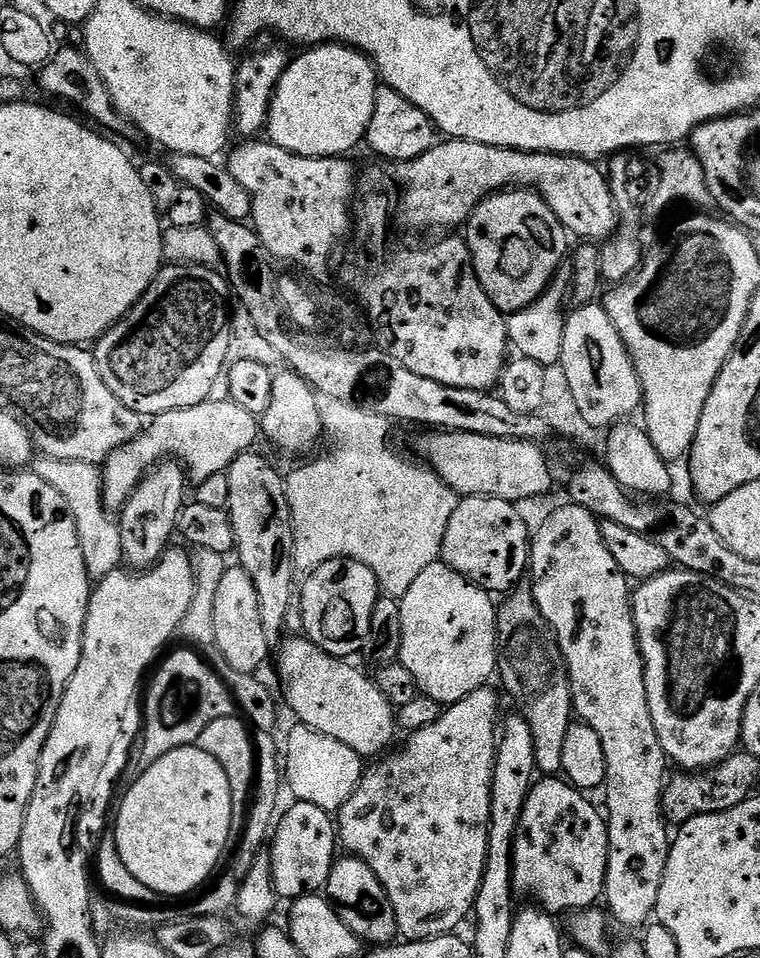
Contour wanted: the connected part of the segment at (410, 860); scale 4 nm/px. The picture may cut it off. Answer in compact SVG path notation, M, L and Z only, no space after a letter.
M488 686L479 688L474 690L474 694L459 700L457 704L447 705L446 710L441 711L438 722L430 722L430 726L422 726L422 730L411 733L407 737L408 741L397 752L389 751L383 758L369 763L365 767L364 777L360 779L360 785L356 787L351 798L341 806L338 813L338 840L343 851L358 857L362 862L366 862L366 866L370 866L370 870L374 870L378 882L382 882L382 886L394 906L394 914L398 914L400 936L408 942L429 940L435 936L447 936L455 933L456 927L467 916L469 919L476 907L476 895L482 886L482 874L488 857L488 823L492 805L492 779L496 765L498 721L502 716L500 700L490 689L491 687Z

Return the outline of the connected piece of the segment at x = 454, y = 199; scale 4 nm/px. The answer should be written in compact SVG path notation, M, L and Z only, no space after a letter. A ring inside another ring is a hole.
M448 138L443 142L399 165L400 212L410 227L433 224L444 228L440 230L455 229L452 227L463 225L485 196L505 186L523 186L544 197L573 237L604 242L617 231L618 213L607 175L601 169L599 172L591 159L561 156L559 152L517 152L514 148L495 148L469 140Z

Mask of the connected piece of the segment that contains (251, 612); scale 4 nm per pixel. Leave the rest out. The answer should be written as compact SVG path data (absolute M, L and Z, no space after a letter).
M226 568L214 597L213 612L214 648L220 651L219 659L230 662L230 666L239 672L259 673L259 668L268 660L270 645L258 614L258 590L254 590L254 582L250 582L250 574L246 574L244 568Z

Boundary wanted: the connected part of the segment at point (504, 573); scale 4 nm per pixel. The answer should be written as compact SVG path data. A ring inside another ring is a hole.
M489 496L457 499L450 526L446 526L446 538L442 538L442 563L487 592L513 591L530 568L530 527L516 508L519 507L513 501Z

